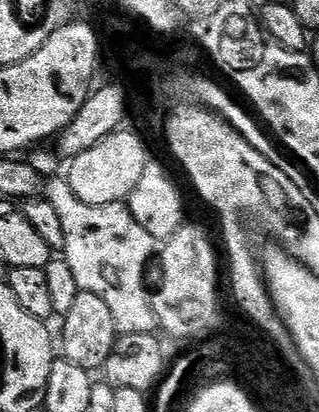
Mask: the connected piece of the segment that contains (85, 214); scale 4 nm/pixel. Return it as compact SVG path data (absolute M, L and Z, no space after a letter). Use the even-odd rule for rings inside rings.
M69 179L54 180L45 185L45 199L56 206L56 214L60 214L60 222L64 225L64 259L72 268L73 277L76 278L79 289L88 294L96 294L96 298L102 299L108 310L112 310L112 318L116 318L116 326L121 335L148 334L159 327L156 313L151 304L151 293L146 292L146 267L150 259L155 259L156 241L140 222L130 212L125 203L105 204L104 206L92 206L88 202L80 202L72 190Z

